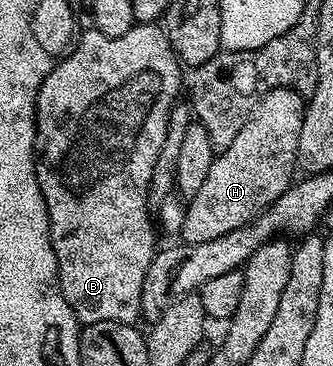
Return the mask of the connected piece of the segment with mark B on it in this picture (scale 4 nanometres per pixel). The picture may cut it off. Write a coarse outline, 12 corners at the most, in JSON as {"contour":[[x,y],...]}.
{"contour":[[95,28],[38,89],[34,171],[79,323],[134,324],[184,70]]}

